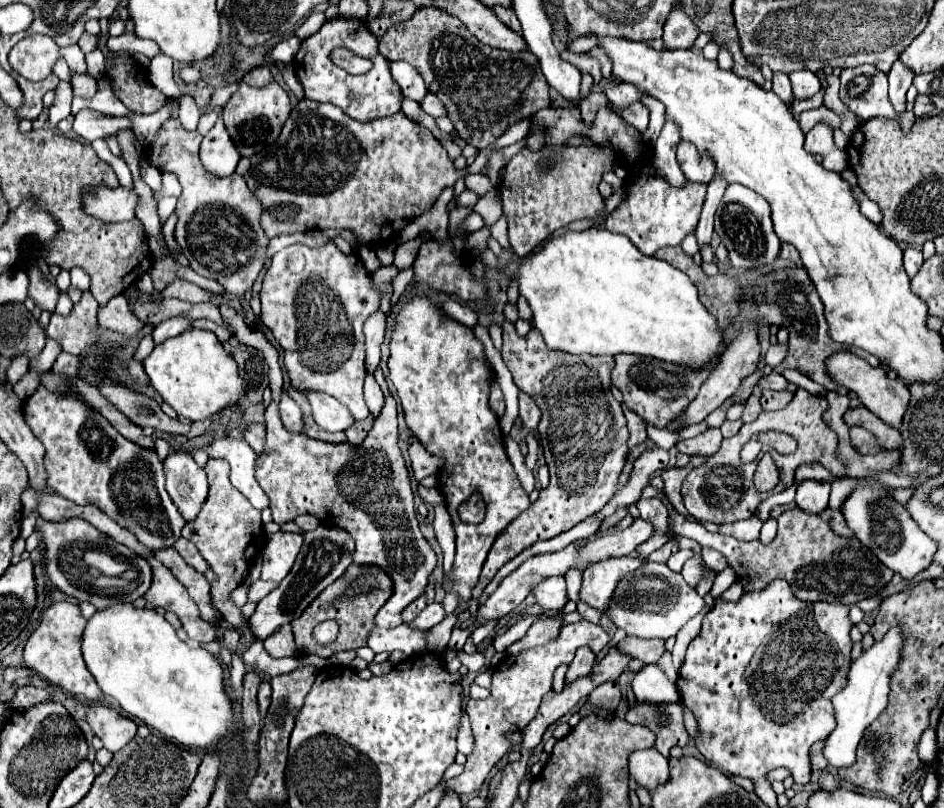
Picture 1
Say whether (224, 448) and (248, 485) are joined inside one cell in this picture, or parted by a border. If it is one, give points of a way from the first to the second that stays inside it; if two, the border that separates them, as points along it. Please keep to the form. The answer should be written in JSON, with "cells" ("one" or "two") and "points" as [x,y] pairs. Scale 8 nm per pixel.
{"cells":"one","points":[[243,467]]}

